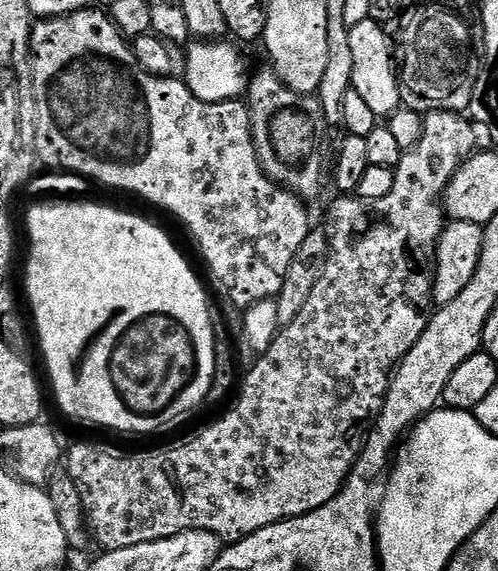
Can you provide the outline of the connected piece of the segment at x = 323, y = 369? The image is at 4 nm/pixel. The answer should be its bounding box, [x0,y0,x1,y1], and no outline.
[66,110,477,551]

